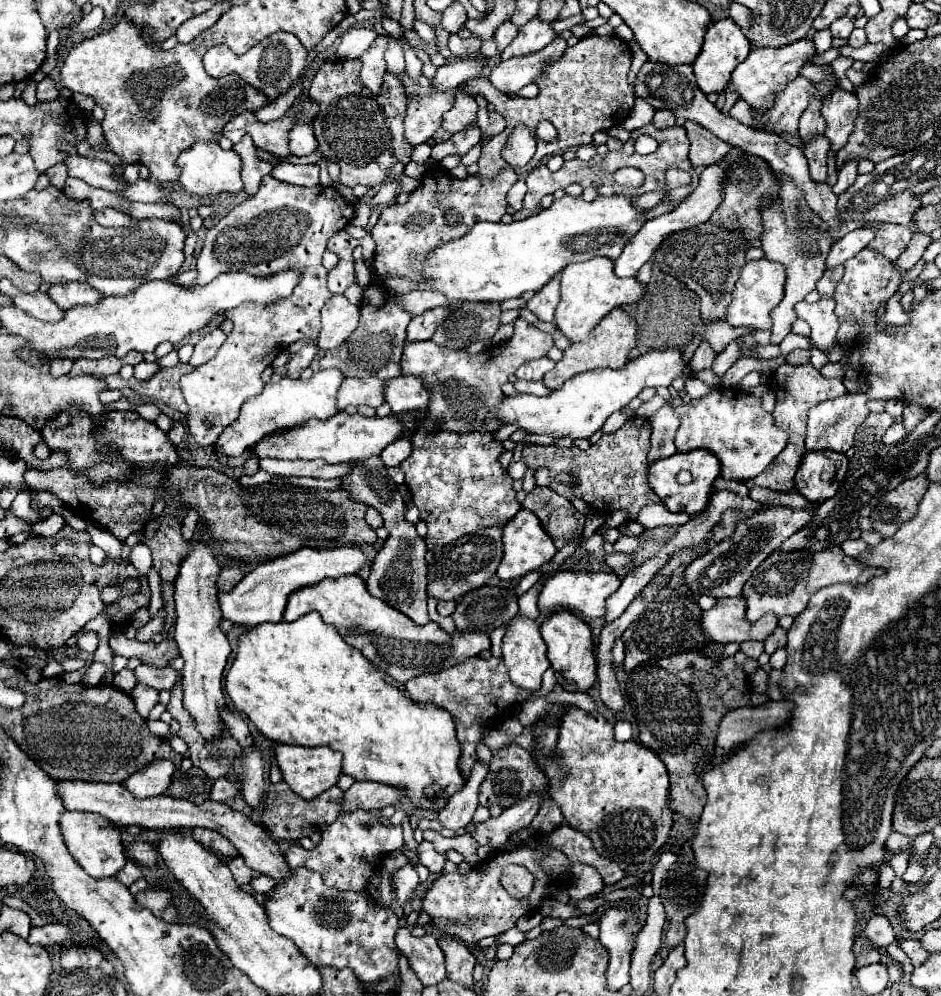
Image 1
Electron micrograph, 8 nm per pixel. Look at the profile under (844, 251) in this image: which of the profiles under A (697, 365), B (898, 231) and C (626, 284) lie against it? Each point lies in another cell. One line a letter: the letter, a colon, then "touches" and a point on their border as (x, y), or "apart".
A: apart
B: touches (874, 236)
C: apart

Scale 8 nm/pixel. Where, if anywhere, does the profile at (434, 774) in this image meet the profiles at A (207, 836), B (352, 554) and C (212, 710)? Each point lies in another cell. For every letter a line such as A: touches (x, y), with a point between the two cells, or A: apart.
A: apart
B: touches (267, 622)
C: touches (225, 692)

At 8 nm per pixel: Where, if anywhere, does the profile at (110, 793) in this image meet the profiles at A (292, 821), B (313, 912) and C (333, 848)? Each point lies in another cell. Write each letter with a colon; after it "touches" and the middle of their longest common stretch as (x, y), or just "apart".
A: touches (262, 826)
B: touches (285, 879)
C: touches (287, 862)

